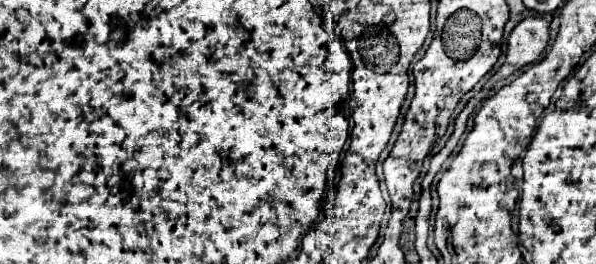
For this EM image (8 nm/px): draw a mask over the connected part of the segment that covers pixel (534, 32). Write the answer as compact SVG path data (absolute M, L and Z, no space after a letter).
M528 16L528 18L524 18L514 30L512 30L512 34L510 34L510 38L508 38L508 54L506 54L506 62L504 62L504 66L486 82L486 86L466 104L466 108L460 112L460 116L456 118L456 130L454 130L454 134L450 136L450 140L446 142L446 146L432 158L432 162L430 162L430 170L440 170L440 166L442 166L442 162L450 156L450 152L456 148L456 144L458 144L458 140L460 140L460 136L464 134L464 130L466 130L466 122L468 122L468 116L474 112L474 108L482 102L482 100L486 100L488 98L488 94L490 94L490 90L492 90L492 86L496 84L496 82L500 82L500 80L506 80L508 76L512 76L512 74L516 74L518 70L522 70L522 68L526 68L528 64L532 64L532 62L536 62L538 60L538 56L544 52L544 48L548 46L548 40L550 40L550 24L544 20L544 18L540 18L540 16Z

